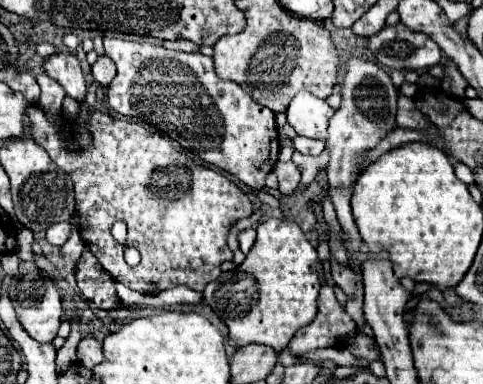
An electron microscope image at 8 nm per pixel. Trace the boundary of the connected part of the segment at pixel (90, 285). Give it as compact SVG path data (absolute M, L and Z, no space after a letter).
M88 247L82 251L80 261L78 261L76 283L78 283L80 295L100 309L110 311L122 305L114 289L114 279L104 273L98 259L90 253Z

